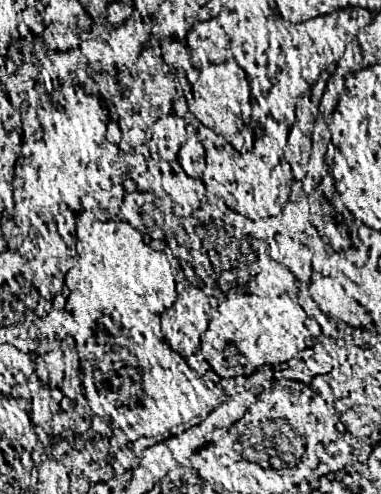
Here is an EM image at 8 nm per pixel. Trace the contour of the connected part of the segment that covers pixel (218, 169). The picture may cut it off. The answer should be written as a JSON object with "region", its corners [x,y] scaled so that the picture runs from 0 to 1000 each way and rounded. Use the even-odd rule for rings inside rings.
{"region":[[[546,257],[520,261],[520,281],[541,302],[541,338],[530,346],[530,366],[541,383],[567,391],[604,423],[640,435],[646,443],[688,443],[703,435],[724,435],[735,419],[759,405],[772,358],[751,326],[703,338],[661,306],[625,310],[593,281],[556,269]]]}

